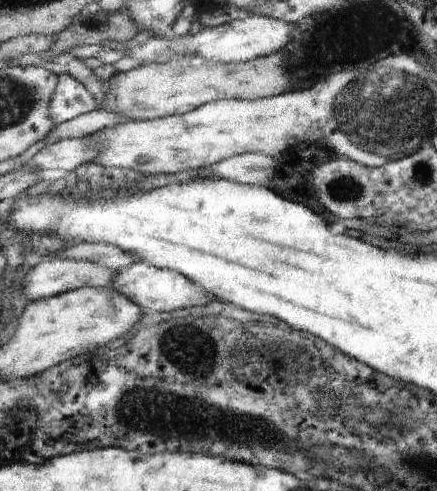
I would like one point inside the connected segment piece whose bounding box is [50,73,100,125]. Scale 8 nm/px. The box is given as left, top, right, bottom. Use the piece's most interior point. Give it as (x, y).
(72, 98)

